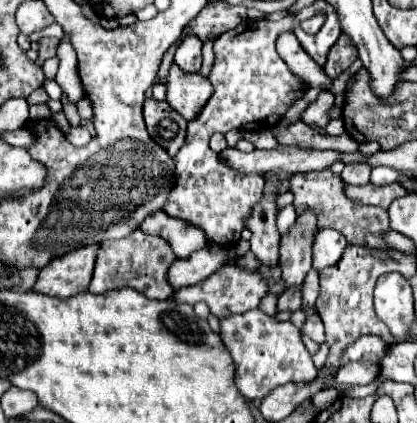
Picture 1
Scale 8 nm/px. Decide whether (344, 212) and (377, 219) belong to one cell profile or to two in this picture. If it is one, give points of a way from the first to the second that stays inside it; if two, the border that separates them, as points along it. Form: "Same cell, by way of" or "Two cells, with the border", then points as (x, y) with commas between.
Same cell, by way of (369, 222)

